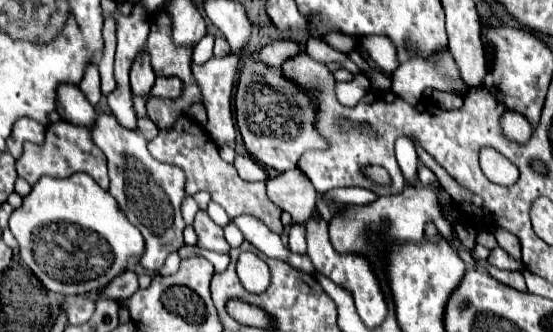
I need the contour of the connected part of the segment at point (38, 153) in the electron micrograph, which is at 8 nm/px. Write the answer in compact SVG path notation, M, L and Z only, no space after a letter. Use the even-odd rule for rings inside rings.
M57 122L47 126L47 138L45 144L37 146L27 142L23 156L17 160L17 172L23 176L31 186L41 178L41 176L53 176L53 178L69 178L75 172L85 172L93 176L93 180L101 188L109 188L109 176L107 176L107 164L105 164L105 154L93 144L89 128L83 126L71 126L69 122Z

